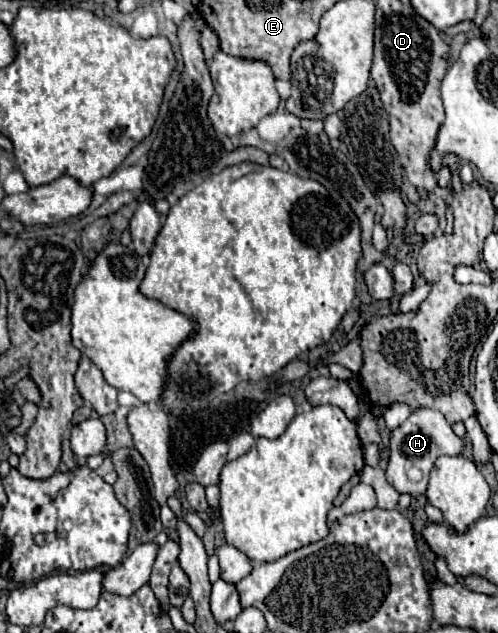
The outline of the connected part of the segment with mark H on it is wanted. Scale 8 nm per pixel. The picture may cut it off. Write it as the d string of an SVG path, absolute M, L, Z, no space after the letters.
M429 408L415 410L395 432L391 432L391 448L389 448L391 458L387 466L387 482L395 486L395 490L401 494L403 492L411 496L425 494L429 472L435 460L443 454L459 456L463 448L465 448L465 440L453 432L451 424L445 420L441 412L429 410Z

